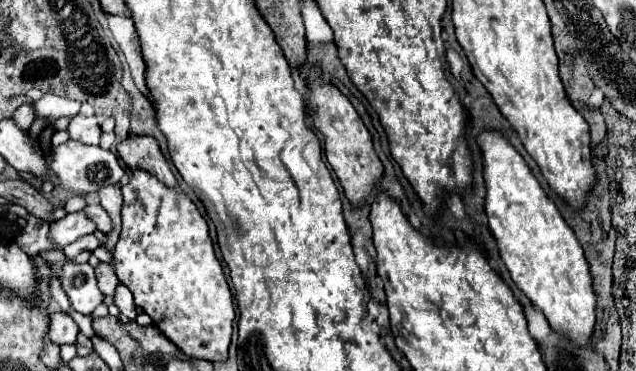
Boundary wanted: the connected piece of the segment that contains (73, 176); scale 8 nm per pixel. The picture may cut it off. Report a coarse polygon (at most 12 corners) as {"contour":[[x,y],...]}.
{"contour":[[71,141],[51,171],[71,195],[127,181],[119,159]]}

